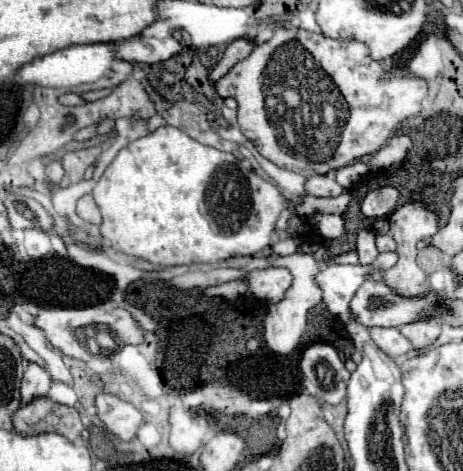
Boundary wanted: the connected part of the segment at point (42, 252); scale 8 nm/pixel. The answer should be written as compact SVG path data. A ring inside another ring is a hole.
M25 230L23 248L35 260L41 260L41 258L53 254L51 238L49 238L49 234L41 234L41 230Z

